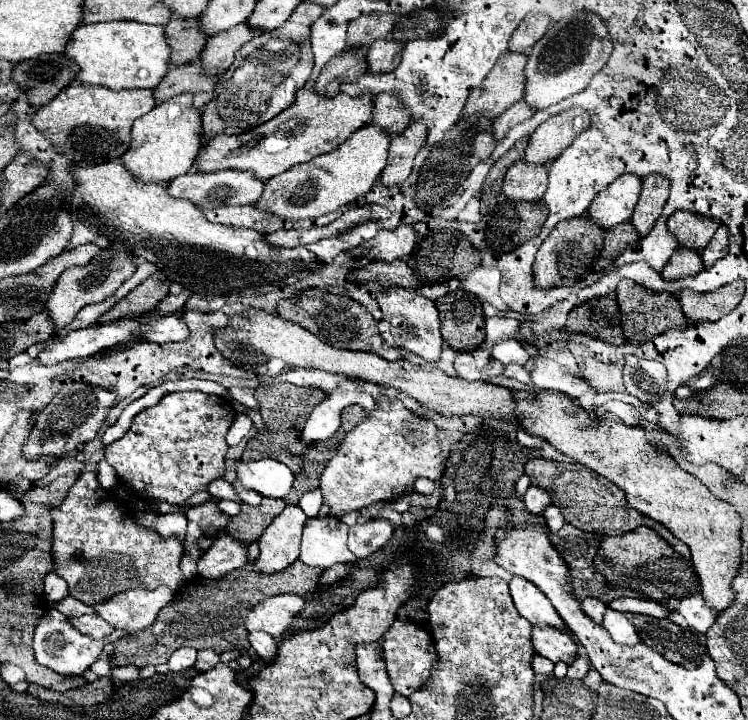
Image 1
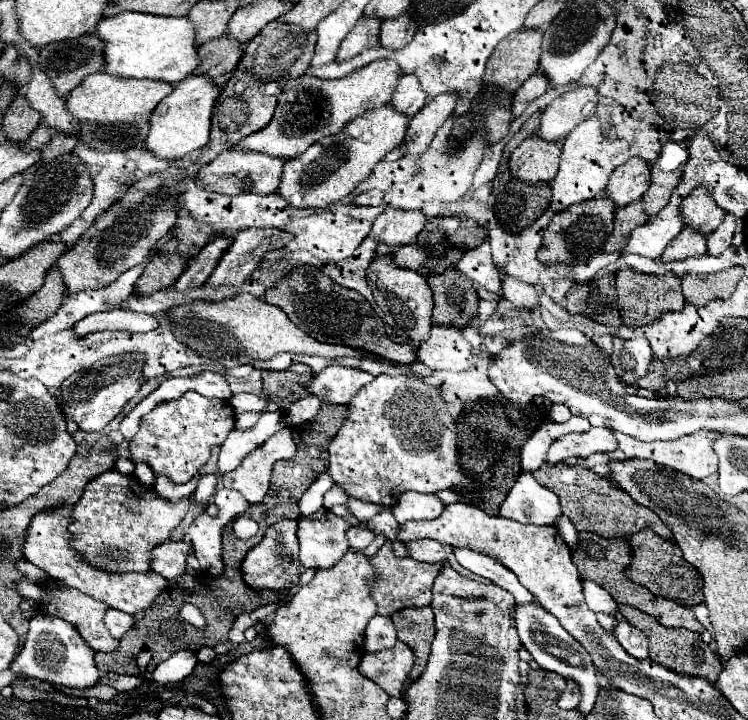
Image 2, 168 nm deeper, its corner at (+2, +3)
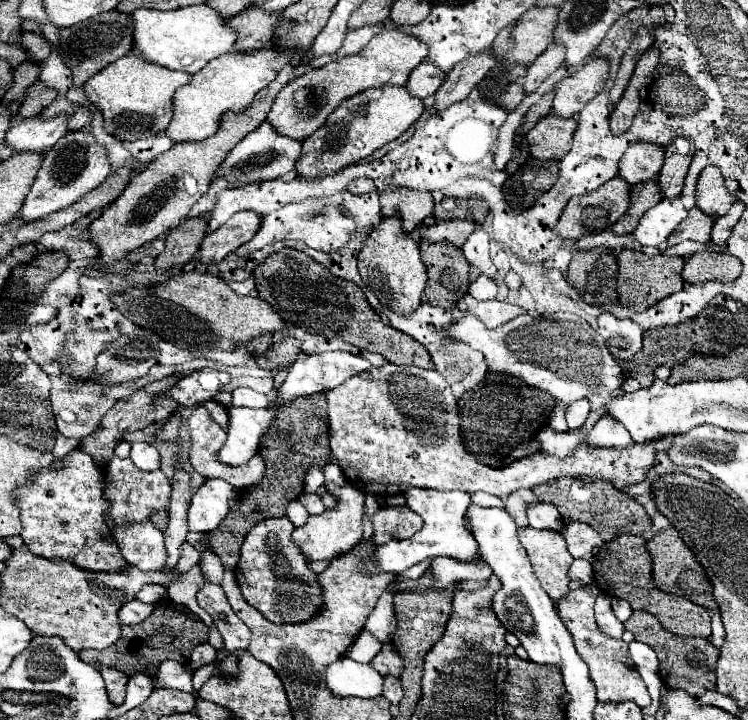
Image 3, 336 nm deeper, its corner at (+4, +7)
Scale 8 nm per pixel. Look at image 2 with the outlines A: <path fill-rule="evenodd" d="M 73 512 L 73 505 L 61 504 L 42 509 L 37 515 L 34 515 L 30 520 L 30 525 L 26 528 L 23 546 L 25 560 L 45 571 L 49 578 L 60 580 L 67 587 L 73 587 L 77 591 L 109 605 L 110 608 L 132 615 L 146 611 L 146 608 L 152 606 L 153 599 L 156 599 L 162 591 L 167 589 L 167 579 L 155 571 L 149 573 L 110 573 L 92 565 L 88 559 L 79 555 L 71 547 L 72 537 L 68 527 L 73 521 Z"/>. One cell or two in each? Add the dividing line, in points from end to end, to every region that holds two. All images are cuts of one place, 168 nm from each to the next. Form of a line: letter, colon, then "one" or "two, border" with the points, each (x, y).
A: one

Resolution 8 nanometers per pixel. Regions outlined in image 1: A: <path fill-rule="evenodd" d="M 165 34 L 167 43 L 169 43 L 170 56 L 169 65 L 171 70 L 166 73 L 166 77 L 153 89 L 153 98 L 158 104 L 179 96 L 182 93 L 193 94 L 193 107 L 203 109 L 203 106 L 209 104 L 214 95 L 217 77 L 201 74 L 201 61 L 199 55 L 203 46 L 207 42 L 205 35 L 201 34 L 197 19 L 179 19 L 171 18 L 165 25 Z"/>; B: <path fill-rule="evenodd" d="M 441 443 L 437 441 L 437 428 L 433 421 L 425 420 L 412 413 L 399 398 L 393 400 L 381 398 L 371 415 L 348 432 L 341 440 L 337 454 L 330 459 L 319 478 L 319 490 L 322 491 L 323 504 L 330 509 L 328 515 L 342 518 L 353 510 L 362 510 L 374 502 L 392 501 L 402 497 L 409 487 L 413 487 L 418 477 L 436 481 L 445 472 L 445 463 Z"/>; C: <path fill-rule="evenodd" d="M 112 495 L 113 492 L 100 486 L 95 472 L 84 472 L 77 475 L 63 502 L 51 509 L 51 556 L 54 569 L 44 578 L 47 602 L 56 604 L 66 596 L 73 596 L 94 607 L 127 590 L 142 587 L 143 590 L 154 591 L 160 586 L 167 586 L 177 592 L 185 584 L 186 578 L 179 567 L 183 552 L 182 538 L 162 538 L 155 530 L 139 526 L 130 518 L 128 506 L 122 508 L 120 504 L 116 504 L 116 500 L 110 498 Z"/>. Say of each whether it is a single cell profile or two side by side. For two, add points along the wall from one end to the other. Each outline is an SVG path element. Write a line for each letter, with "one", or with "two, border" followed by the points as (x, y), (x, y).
A: two, border (198, 61), (192, 60), (182, 65), (171, 67)
B: one
C: two, border (53, 569), (66, 583), (69, 595)

